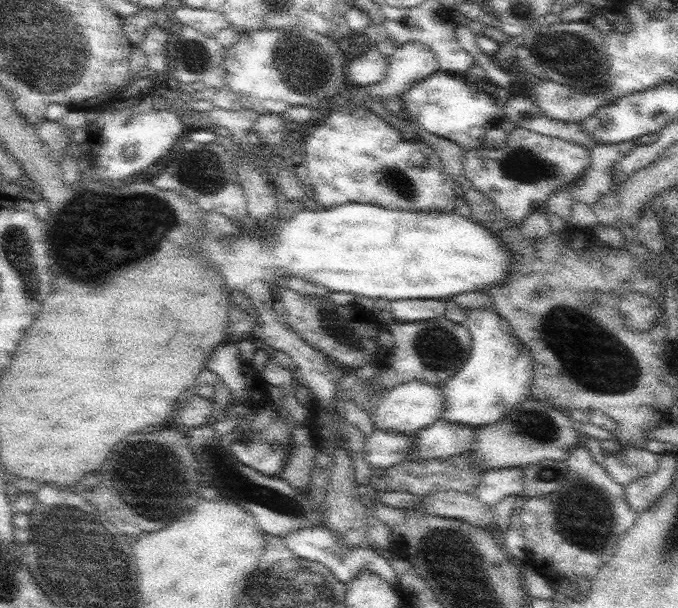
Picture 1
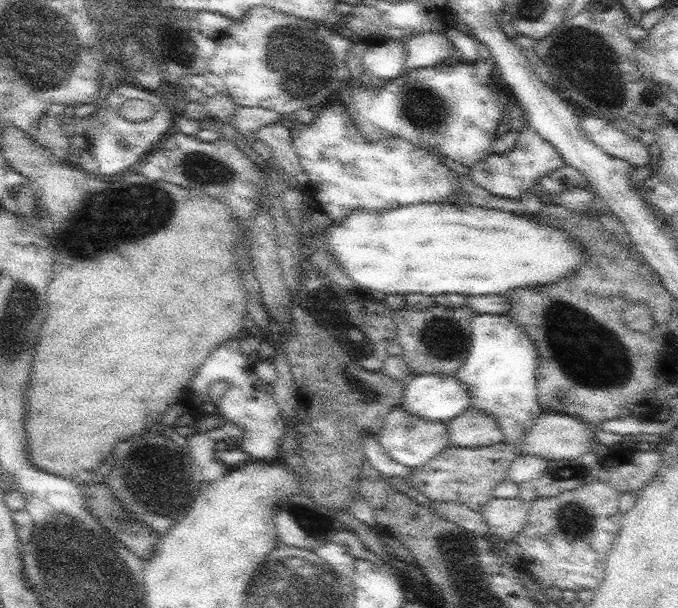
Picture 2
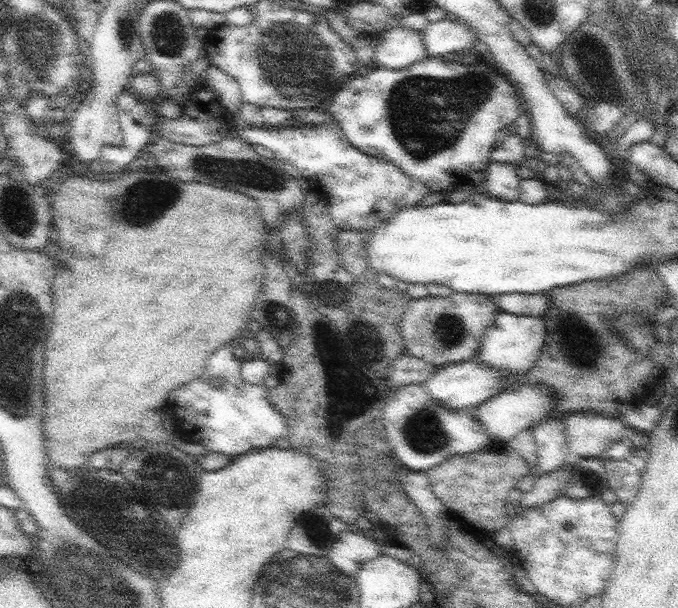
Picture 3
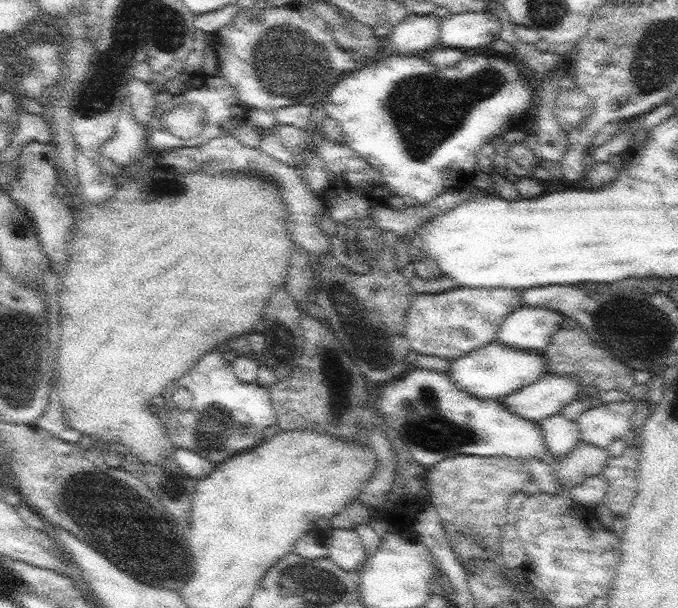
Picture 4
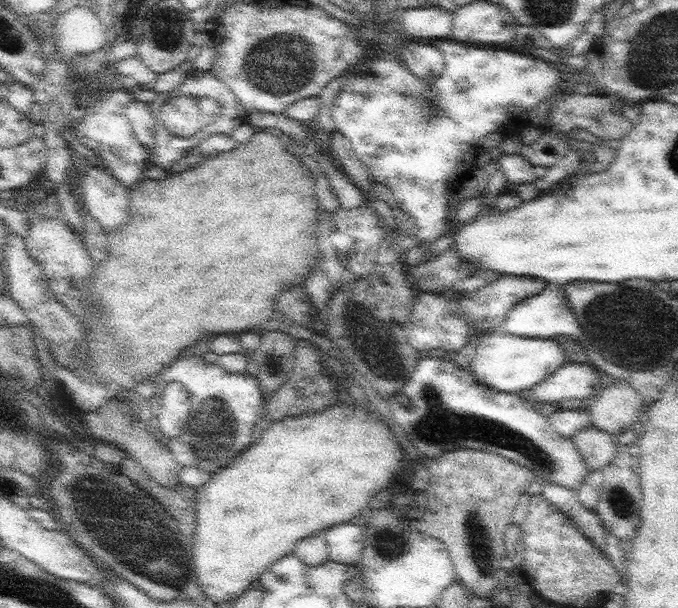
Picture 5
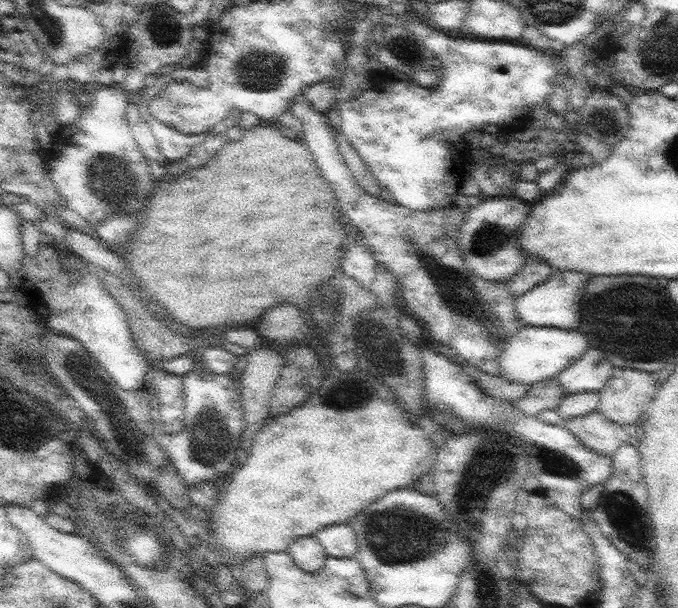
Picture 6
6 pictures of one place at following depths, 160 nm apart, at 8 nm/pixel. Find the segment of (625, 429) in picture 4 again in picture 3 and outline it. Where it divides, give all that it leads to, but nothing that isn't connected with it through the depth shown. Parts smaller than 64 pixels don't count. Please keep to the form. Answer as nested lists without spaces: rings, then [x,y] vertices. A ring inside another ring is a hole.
[[[588,412],[568,414],[560,420],[565,424],[570,450],[582,458],[599,457],[624,438],[626,422],[621,416]]]

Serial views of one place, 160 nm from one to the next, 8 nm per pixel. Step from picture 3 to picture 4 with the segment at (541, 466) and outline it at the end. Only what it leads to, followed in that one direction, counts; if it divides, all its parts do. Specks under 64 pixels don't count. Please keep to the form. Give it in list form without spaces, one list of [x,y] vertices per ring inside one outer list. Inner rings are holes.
[[[562,413],[544,417],[540,426],[546,444],[549,446],[549,452],[543,456],[546,461],[548,458],[552,460],[564,458],[581,440],[578,421],[569,420]]]

